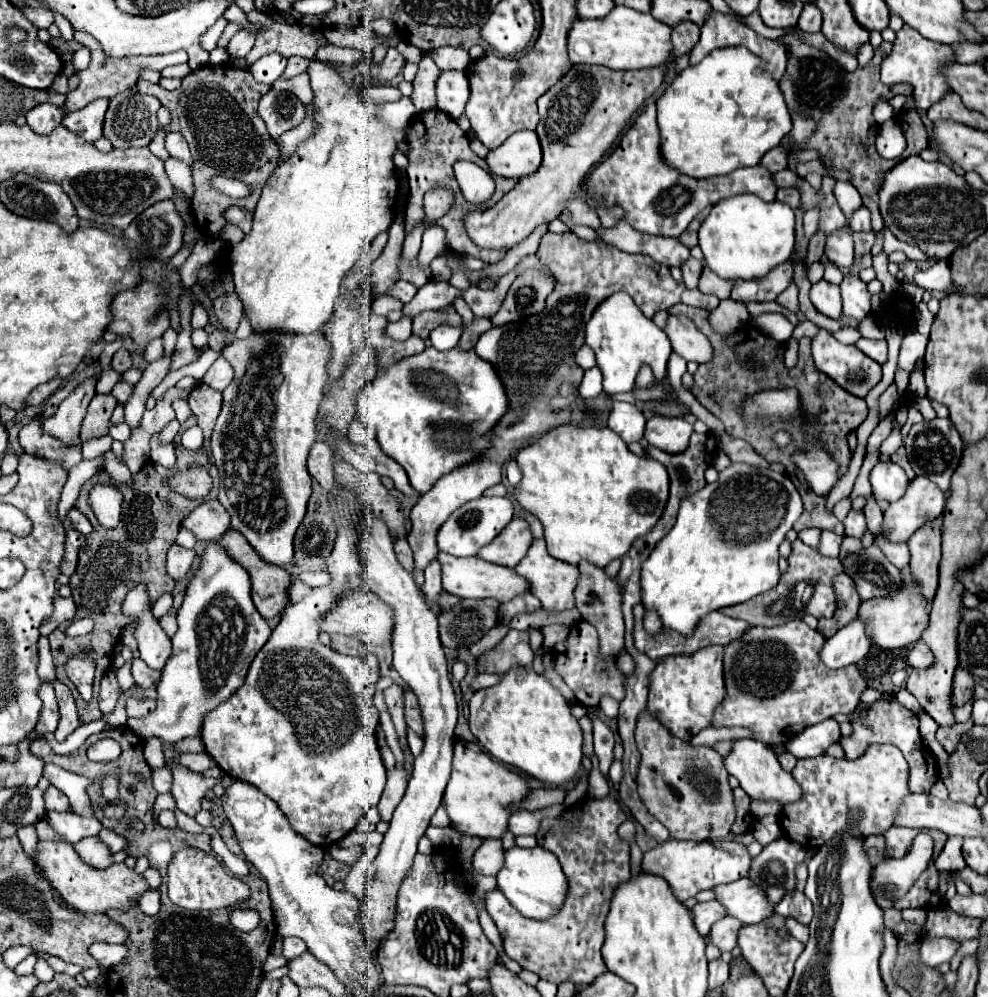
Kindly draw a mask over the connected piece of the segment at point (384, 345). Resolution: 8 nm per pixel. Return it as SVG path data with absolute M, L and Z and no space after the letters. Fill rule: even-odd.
M370 312L368 340L376 350L376 364L378 366L392 366L392 362L400 362L400 358L418 354L426 348L424 340L418 338L418 336L410 336L406 342L394 342L392 338L388 338L384 334L386 324L388 324L388 320L384 316Z

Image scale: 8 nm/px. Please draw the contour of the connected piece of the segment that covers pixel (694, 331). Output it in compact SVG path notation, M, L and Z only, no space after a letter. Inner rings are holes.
M670 316L666 334L672 342L674 352L678 352L684 360L698 364L712 360L712 344L686 316Z

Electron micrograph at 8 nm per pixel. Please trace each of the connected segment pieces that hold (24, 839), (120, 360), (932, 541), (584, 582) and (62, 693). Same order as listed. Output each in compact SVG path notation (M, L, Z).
M30 824L30 826L20 828L16 834L18 834L18 838L20 838L22 846L24 846L24 852L32 858L32 862L36 862L36 842L38 842L36 828Z
M118 350L114 354L114 360L112 360L112 370L116 370L118 374L124 374L128 368L132 366L132 358L126 350Z
M942 516L930 520L908 540L910 546L910 570L912 578L918 582L922 596L934 598L938 588L938 564L940 564L940 534Z
M580 562L580 582L576 588L576 608L580 610L582 618L588 620L598 630L600 638L600 652L604 656L616 656L624 648L624 618L620 606L620 584L616 578L608 576L598 566L590 562Z
M54 680L54 690L56 690L58 706L60 706L60 722L56 728L56 740L62 742L80 726L80 722L78 722L78 712L76 712L76 704L74 704L70 688Z

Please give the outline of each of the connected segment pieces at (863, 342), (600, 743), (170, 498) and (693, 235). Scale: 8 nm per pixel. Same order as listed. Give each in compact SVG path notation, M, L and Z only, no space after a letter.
M860 338L856 342L856 348L862 350L866 356L870 356L872 360L876 360L878 364L884 364L886 358L888 358L888 346L886 346L886 340L866 340L866 338Z
M594 718L594 752L598 756L598 762L600 762L600 772L606 776L608 774L608 768L614 760L612 756L612 748L614 748L614 734L608 730L608 726Z
M146 462L138 474L132 476L130 484L120 484L120 490L124 494L122 504L122 518L114 530L102 528L96 520L92 510L86 504L88 490L94 482L112 482L112 478L106 472L98 472L80 492L76 500L76 508L92 522L94 532L86 536L86 544L80 550L78 556L78 568L70 576L70 588L72 598L78 606L76 620L78 618L92 618L94 630L84 638L68 640L72 646L52 646L52 654L58 654L62 650L72 650L74 646L88 644L92 646L96 668L110 668L112 664L112 652L118 646L118 634L132 618L124 618L122 614L122 602L132 586L138 586L144 582L148 586L148 600L154 604L164 592L172 594L174 580L166 574L166 552L176 542L178 530L182 520L200 504L200 500L188 500L170 488L162 484L162 478L166 478L166 472L162 466L154 462Z
M708 208L708 210L704 210L704 212L700 212L700 214L690 222L688 230L680 236L680 240L682 240L688 248L694 248L694 246L698 244L698 228L700 228L700 224L704 222L704 218L708 216L708 212L710 212L710 208Z

